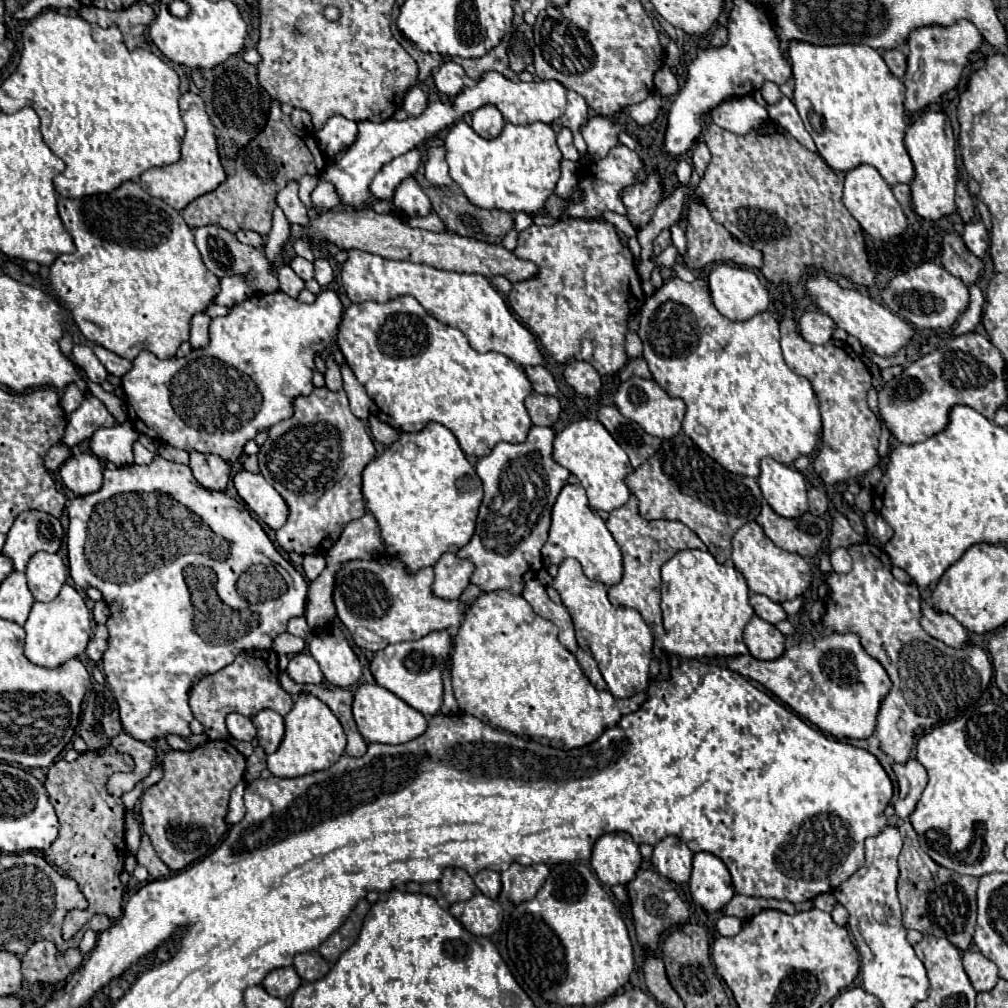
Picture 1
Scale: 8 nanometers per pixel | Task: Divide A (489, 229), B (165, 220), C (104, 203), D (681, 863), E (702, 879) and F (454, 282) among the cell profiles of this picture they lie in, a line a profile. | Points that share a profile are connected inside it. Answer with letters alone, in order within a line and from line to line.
A
B C
D
E
F

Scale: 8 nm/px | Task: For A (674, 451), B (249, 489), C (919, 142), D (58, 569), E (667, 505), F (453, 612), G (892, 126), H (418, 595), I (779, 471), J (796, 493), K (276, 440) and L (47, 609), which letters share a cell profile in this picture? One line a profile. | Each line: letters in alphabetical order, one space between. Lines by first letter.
A E
B
C
D
F H
G
I J
K
L

